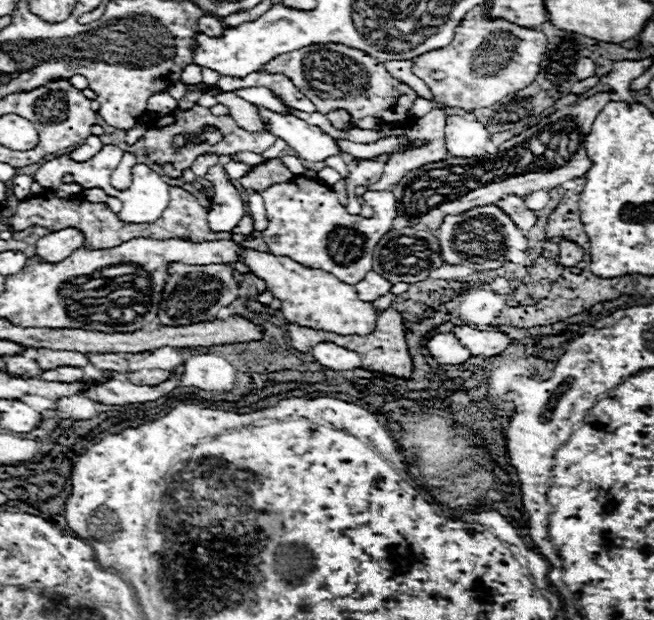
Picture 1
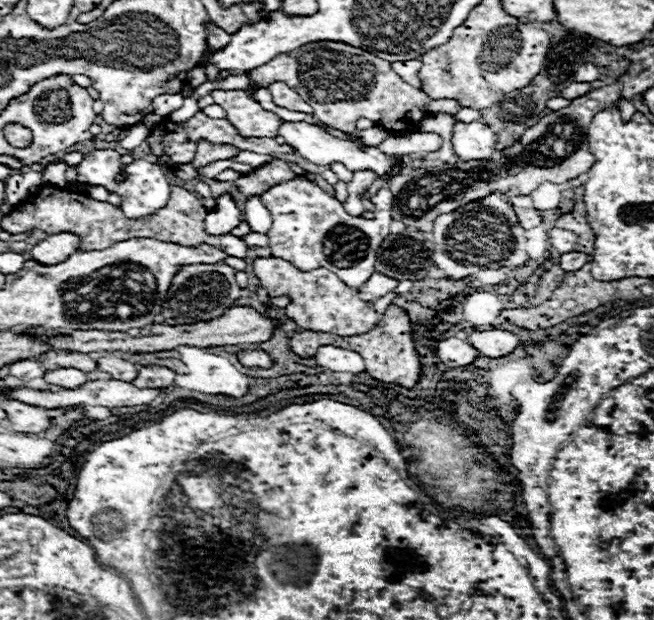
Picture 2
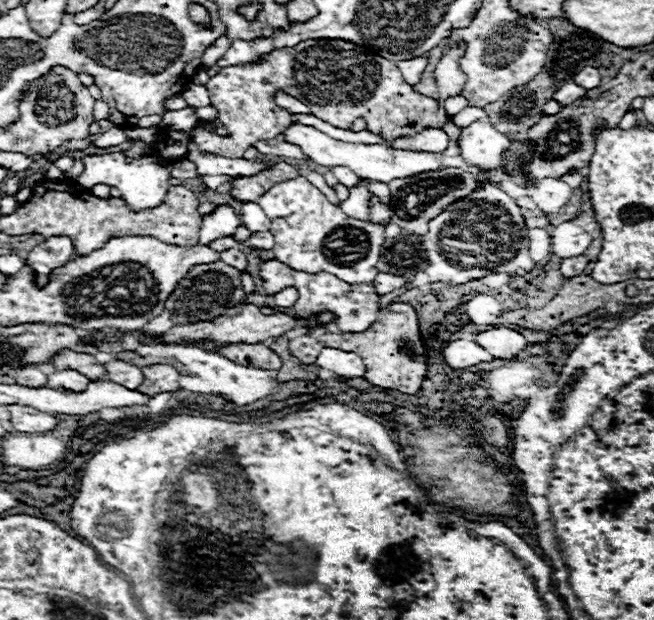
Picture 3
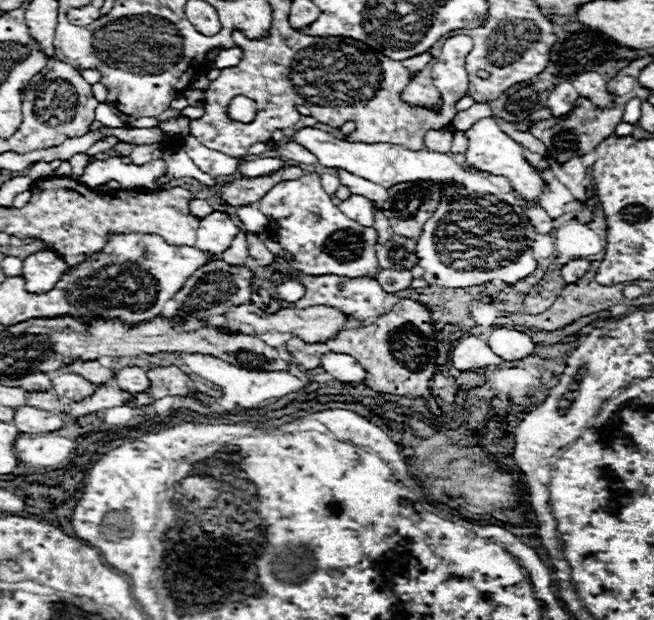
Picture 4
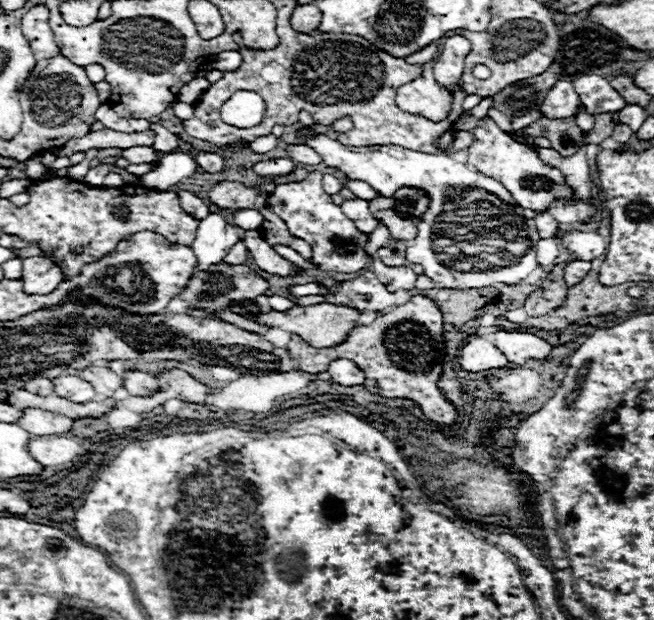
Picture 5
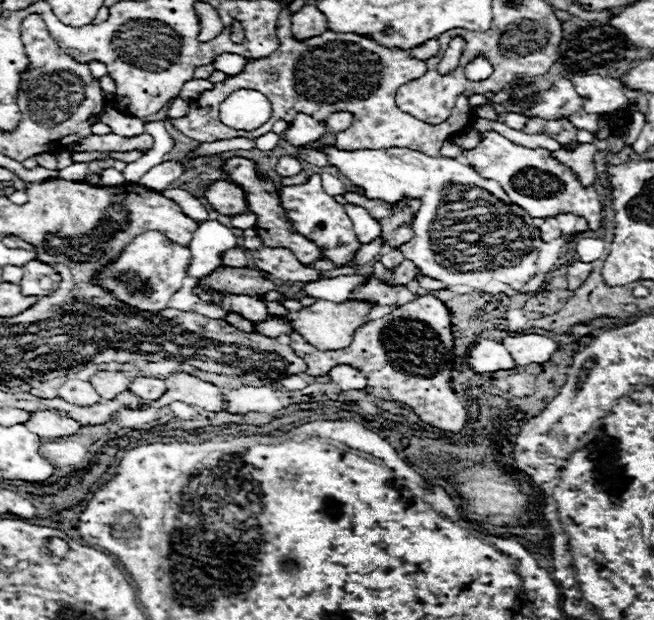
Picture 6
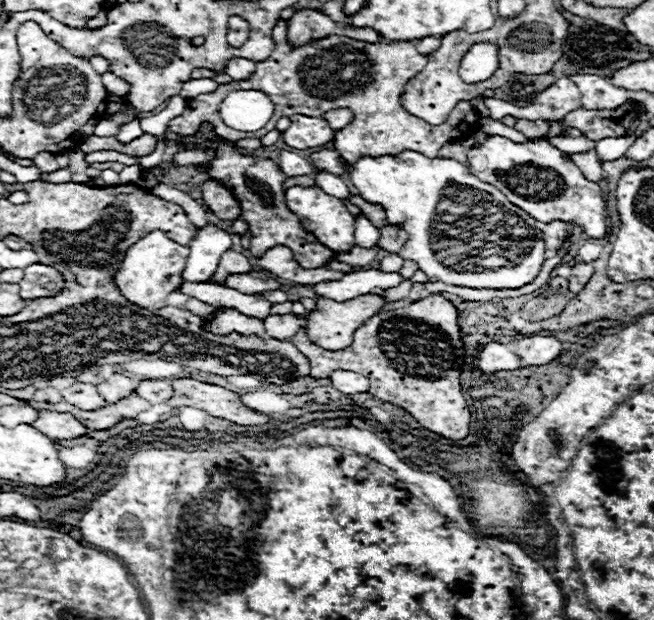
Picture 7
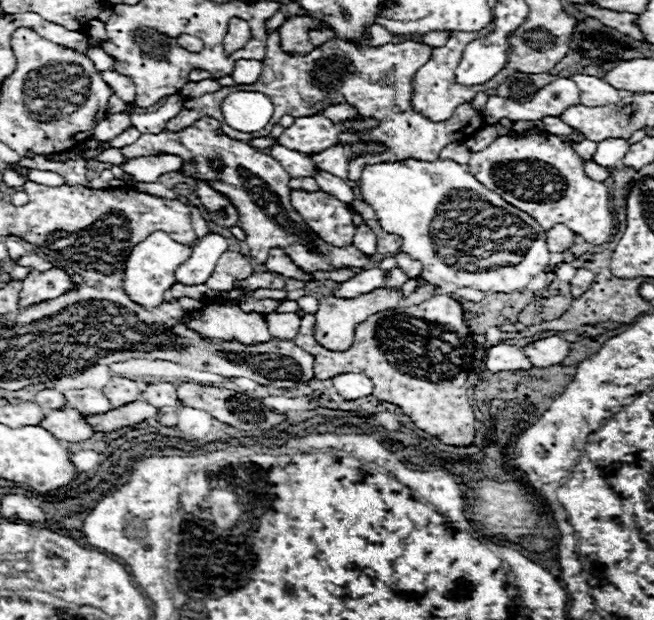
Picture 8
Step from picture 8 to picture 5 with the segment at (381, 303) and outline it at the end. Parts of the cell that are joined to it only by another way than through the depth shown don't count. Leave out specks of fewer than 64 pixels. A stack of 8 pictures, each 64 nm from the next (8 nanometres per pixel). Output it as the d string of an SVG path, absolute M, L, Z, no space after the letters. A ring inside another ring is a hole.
M314 304L314 306L294 306L286 312L268 312L268 314L254 314L254 316L246 316L252 322L258 322L262 326L268 328L280 328L286 330L290 334L298 334L300 338L304 338L304 342L316 346L316 348L326 348L326 346L334 346L340 344L348 332L354 328L354 322L360 314L354 308L344 308L344 306L336 306L336 304Z

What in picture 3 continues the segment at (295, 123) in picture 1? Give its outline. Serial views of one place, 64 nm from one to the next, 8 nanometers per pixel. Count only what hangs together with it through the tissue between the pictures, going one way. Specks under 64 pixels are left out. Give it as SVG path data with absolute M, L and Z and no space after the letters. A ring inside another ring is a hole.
M290 124L284 130L284 138L306 154L306 158L318 166L346 166L354 174L376 180L376 182L390 182L394 178L406 178L414 176L418 172L428 172L428 170L438 170L440 162L436 160L434 154L428 152L410 152L410 150L392 150L386 144L352 144L352 142L342 142L336 138L330 138L328 134L316 130L314 126L304 126L304 124Z

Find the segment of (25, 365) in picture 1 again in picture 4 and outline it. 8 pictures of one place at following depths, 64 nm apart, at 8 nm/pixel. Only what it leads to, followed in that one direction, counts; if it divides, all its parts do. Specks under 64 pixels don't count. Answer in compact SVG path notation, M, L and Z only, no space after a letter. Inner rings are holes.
M30 372L18 378L22 388L40 388L40 390L50 390L50 376L44 372Z

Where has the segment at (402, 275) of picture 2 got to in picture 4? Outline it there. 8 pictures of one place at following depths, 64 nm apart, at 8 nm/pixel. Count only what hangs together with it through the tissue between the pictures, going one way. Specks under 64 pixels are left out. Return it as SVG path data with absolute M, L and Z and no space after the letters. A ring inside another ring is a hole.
M394 236L388 242L380 244L376 252L378 252L380 268L384 270L412 270L414 266L418 266L418 260L414 254L416 252L414 238Z

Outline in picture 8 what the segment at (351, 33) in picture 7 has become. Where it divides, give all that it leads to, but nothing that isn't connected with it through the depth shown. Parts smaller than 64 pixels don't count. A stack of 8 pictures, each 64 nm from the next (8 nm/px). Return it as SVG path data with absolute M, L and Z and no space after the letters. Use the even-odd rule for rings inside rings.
M292 16L280 26L282 48L296 54L310 52L312 48L316 48L316 44L324 44L334 36L334 30L328 28L322 20L308 16ZM377 24L373 25L372 28L368 28L368 34L370 38L364 40L364 44L370 44L370 46L380 46L380 44L386 44L386 42L404 42L408 38L398 38L390 32L386 32L384 28L380 28Z

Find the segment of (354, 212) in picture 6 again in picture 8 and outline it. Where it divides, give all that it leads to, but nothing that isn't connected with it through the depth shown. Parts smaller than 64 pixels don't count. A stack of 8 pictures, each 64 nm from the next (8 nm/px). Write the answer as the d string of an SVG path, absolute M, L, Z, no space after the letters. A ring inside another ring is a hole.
M360 224L356 228L356 234L354 234L354 242L352 242L358 250L362 250L364 254L376 254L376 232L372 232L372 228L368 224Z

